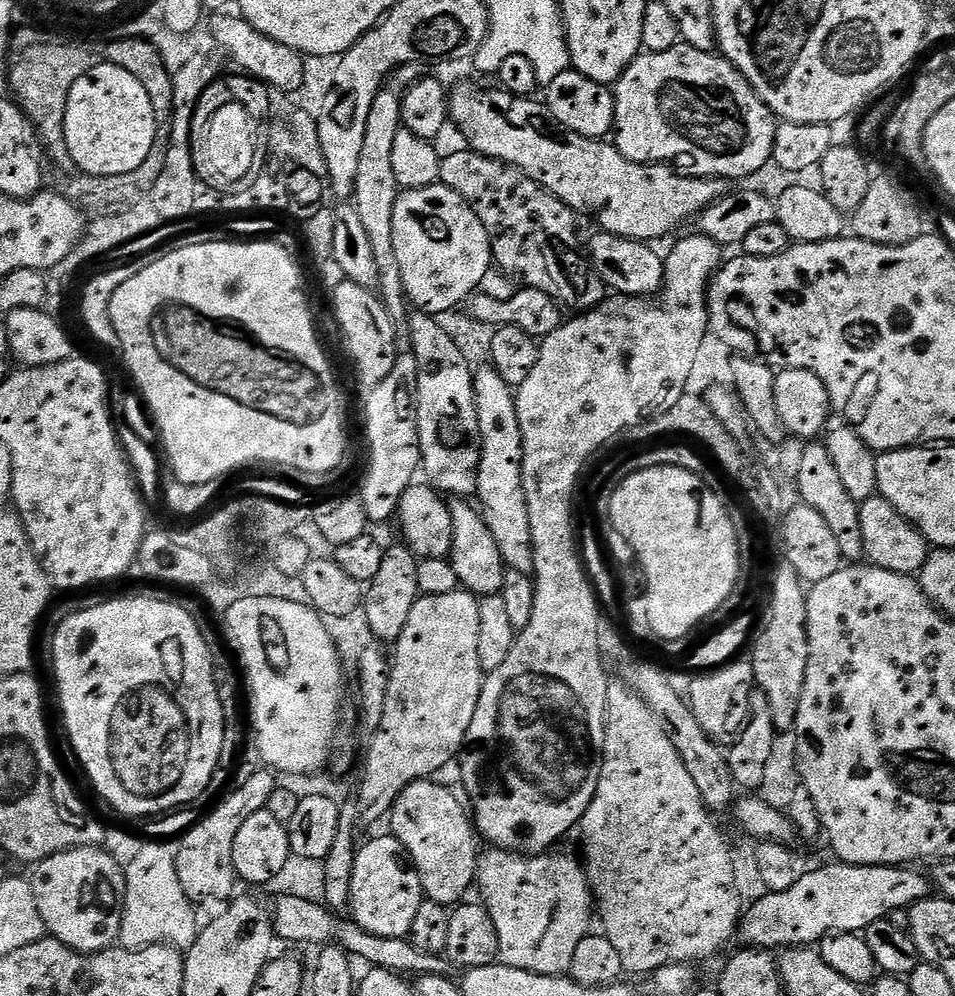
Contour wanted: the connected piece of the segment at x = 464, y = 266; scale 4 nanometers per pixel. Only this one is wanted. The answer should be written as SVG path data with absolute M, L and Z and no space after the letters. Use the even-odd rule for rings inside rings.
M439 182L429 188L401 191L398 202L394 202L394 254L398 254L409 305L435 318L443 312L459 309L460 303L464 299L465 303L479 289L482 278L486 278L494 264L490 238L478 214L474 214L472 207L457 192Z

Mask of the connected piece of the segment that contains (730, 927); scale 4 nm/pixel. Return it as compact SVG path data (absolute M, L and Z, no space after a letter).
M609 683L608 697L606 698L606 718L604 719L604 761L602 762L602 774L598 778L598 790L594 790L594 798L586 810L586 814L580 819L578 833L584 839L584 856L582 863L584 871L588 874L588 885L592 888L594 908L598 913L598 924L602 927L603 935L614 942L618 954L622 958L622 966L625 973L645 972L651 974L657 972L662 966L671 964L695 965L696 960L708 960L716 956L737 935L742 904L740 908L740 892L736 889L736 868L732 865L732 852L720 833L720 828L715 824L713 813L702 802L702 794L698 794L698 786L694 786L694 778L686 771L686 762L674 750L674 742L666 734L664 724L650 710L645 700L636 695L627 683Z

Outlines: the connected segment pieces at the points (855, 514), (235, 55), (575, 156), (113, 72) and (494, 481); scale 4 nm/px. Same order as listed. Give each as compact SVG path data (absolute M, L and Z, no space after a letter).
M822 442L805 443L802 463L794 478L794 488L799 492L799 499L803 504L810 506L810 510L818 510L818 514L822 514L826 526L830 526L838 542L841 557L848 562L863 561L865 555L860 505L854 502L854 498L850 498L850 493L846 491L846 485L842 483L838 470L830 458L830 450L826 450Z
M215 13L210 19L210 34L215 42L234 60L241 73L247 74L253 81L261 80L269 84L269 89L289 94L299 93L304 86L303 66L305 57L274 38L266 38L244 17L233 14Z
M460 84L450 92L448 102L448 110L450 113L451 123L456 124L456 128L462 135L468 139L467 147L473 152L480 152L483 156L489 156L495 160L500 160L503 164L513 164L518 170L522 170L530 178L534 178L534 182L538 182L547 192L553 192L558 199L571 208L577 214L585 212L588 216L593 216L600 223L599 227L605 232L609 232L612 236L620 236L623 240L638 240L641 242L656 242L652 240L660 240L663 236L671 234L675 228L680 228L688 219L699 217L701 212L706 210L706 206L710 206L714 202L718 202L722 197L728 195L730 184L727 180L721 180L715 176L689 176L681 174L677 169L667 164L639 164L630 158L626 158L617 149L615 143L609 142L607 139L591 140L582 134L574 134L570 129L564 128L561 124L552 119L552 111L549 110L547 103L536 101L536 98L525 98L522 96L513 96L512 93L503 90L495 90L496 92L487 92L484 88L475 88L472 84Z
M116 64L94 66L78 82L74 82L65 104L65 132L66 146L70 150L73 165L86 175L118 175L127 174L138 169L150 148L154 144L157 132L154 106L150 106L150 94L142 87L142 82L130 74L130 70L122 70Z
M484 366L473 375L473 394L477 404L478 430L480 431L480 465L477 468L475 497L480 498L479 507L482 509L486 526L490 526L490 534L498 545L498 554L502 554L505 569L532 576L534 573L534 534L530 530L530 510L526 506L524 443L516 413L514 389L506 382L502 382L502 378L492 367Z

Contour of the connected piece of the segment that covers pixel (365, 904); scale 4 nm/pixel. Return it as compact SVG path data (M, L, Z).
M385 834L374 837L369 844L359 845L352 875L350 916L362 930L382 938L405 938L424 899L420 876L398 837Z

